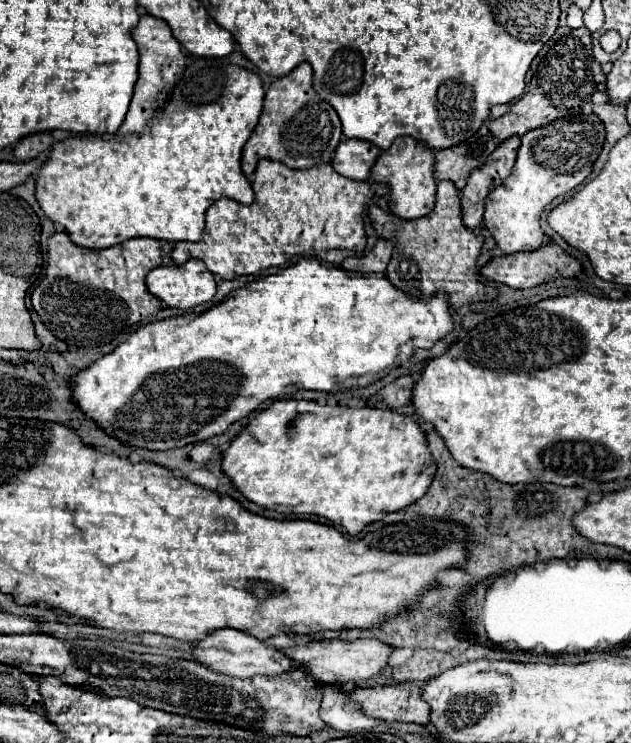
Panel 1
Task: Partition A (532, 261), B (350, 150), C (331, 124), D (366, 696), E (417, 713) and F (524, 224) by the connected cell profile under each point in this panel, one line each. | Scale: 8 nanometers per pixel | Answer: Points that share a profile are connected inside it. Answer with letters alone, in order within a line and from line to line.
A
B
C
D E
F

